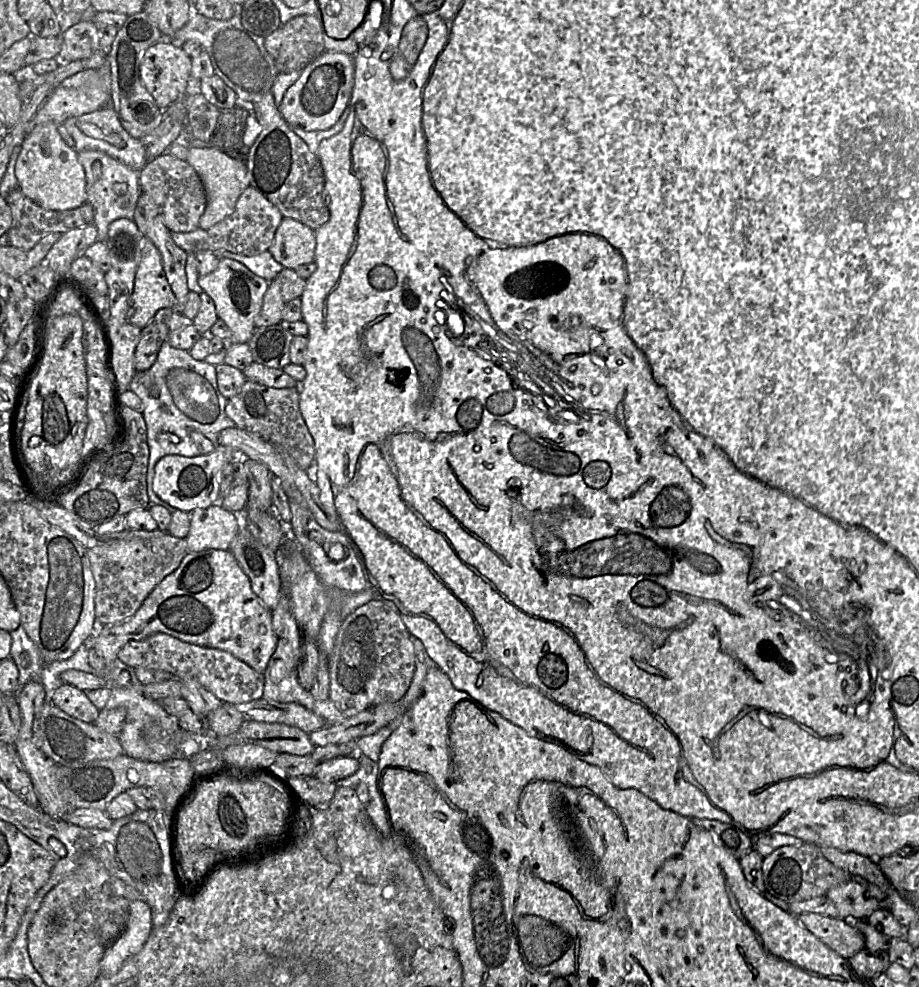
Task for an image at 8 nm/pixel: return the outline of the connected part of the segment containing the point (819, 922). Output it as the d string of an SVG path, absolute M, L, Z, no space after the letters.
M801 913L797 918L807 930L847 960L865 949L865 937L853 921L817 913Z

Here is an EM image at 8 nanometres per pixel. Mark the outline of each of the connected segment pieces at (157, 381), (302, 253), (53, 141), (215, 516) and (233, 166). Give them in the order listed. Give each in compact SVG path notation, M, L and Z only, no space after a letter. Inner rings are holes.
M166 342L162 345L154 364L148 370L134 374L128 390L134 392L143 404L142 414L146 423L149 447L146 483L150 503L161 505L173 513L178 509L163 501L153 490L156 463L166 455L200 456L200 451L191 438L193 431L202 433L217 446L220 432L236 426L226 414L225 407L228 399L219 391L216 366L205 361L197 361L188 351L176 349ZM151 384L155 384L159 389L157 398L152 397L149 393ZM162 432L176 435L178 442L176 444L169 440L160 442L158 435Z
M283 217L268 251L284 268L295 269L314 261L315 231L303 223Z
M54 123L37 125L25 138L15 164L15 176L21 191L44 209L70 210L87 201L86 176L78 152L65 143Z
M218 502L189 514L190 529L185 538L188 552L230 550L242 527L241 517Z
M189 147L186 161L197 172L205 188L207 204L198 227L208 230L233 212L239 196L250 186L246 165L214 147Z

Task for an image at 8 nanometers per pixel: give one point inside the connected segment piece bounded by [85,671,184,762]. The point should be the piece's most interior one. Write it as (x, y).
(149, 733)

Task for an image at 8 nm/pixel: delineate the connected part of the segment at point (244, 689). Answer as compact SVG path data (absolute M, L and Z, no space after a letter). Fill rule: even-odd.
M162 632L150 635L143 640L128 642L119 650L117 658L134 669L141 667L162 670L171 673L175 679L193 677L223 703L236 705L259 699L263 694L264 674L256 672L229 652L190 644Z

